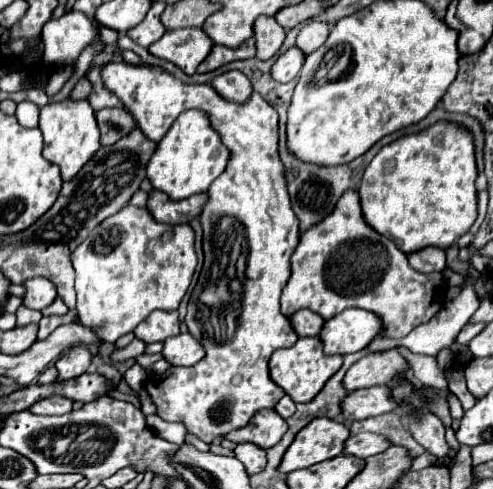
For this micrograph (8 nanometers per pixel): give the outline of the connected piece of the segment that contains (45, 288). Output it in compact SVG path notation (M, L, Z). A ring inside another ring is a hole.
M33 277L29 281L23 281L25 287L25 295L23 295L23 305L27 305L29 309L45 309L47 305L53 303L53 299L57 297L55 293L55 285L51 285L51 281L41 279L41 277Z

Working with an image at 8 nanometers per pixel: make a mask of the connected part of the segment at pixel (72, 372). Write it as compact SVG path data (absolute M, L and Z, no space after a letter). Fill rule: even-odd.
M73 347L71 351L67 351L61 359L57 359L55 367L57 367L57 383L63 383L67 379L73 379L73 377L79 377L87 371L89 363L91 363L93 355L83 349L83 347Z

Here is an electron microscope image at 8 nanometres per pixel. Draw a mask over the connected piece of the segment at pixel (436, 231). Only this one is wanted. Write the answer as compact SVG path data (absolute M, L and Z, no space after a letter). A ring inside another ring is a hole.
M445 121L435 123L421 133L405 135L393 141L373 157L359 185L363 219L371 229L393 239L403 253L413 253L431 245L447 249L453 245L455 239L465 235L473 225L473 221L477 219L475 179L477 179L477 165L475 165L475 145L471 133L459 125L451 125ZM391 159L395 161L395 169L385 171L383 165Z

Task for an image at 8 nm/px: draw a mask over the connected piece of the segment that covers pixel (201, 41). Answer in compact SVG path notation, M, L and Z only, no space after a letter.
M201 27L187 29L171 29L149 47L149 53L167 59L181 67L187 75L193 75L197 65L209 55L213 41Z

